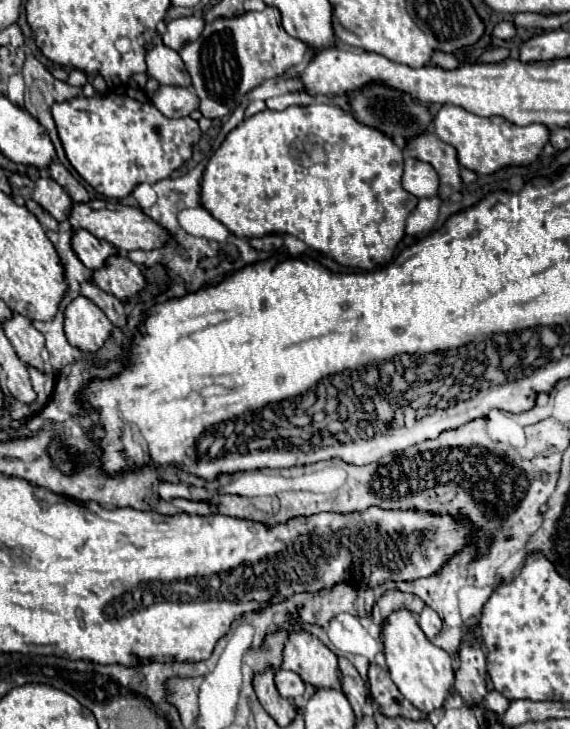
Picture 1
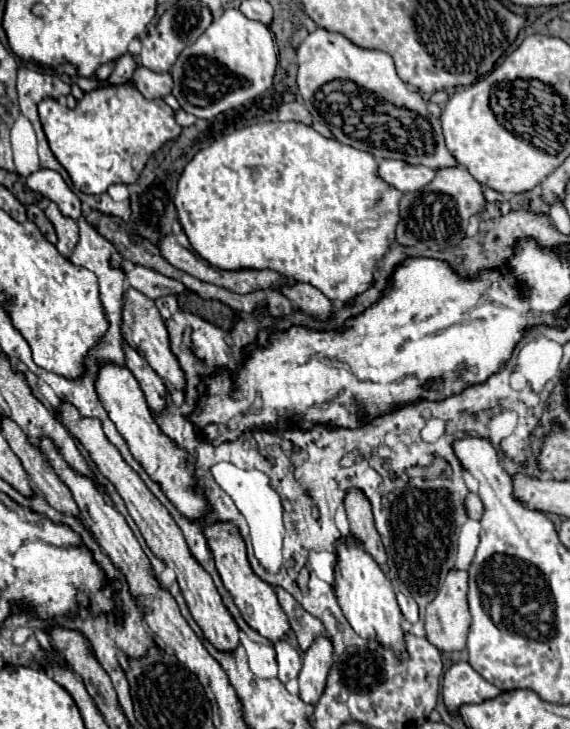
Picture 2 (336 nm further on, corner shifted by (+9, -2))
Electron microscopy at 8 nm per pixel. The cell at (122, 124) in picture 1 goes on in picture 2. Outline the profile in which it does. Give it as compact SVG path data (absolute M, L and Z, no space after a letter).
M132 81L122 85L110 85L106 89L94 89L86 93L74 109L60 105L56 99L44 99L38 105L38 113L54 157L68 171L74 187L86 195L104 193L114 183L136 183L152 153L156 153L166 141L178 137L182 131L174 119L174 111L162 99L144 99Z

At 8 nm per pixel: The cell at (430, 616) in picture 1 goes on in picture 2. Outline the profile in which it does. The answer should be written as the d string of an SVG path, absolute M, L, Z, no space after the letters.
M396 593L396 597L398 597L398 605L402 609L404 619L410 621L410 623L416 623L418 621L418 605L416 605L416 601L412 601L412 597L406 597L402 593Z

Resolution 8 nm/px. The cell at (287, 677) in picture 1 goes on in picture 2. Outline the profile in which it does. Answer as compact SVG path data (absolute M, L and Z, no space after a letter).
M276 641L274 649L276 649L276 661L278 661L278 679L282 683L296 679L302 667L300 653L296 651L296 647L288 641Z

